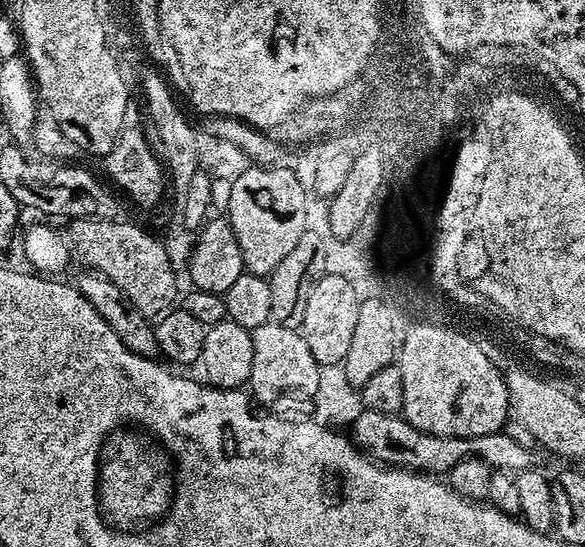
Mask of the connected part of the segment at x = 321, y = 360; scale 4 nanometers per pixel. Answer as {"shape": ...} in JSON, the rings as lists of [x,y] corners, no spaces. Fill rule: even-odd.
{"shape":[[[329,275],[312,287],[301,314],[301,317],[303,316],[301,333],[320,367],[335,365],[338,367],[344,363],[355,336],[360,306],[354,283],[347,278]]]}

